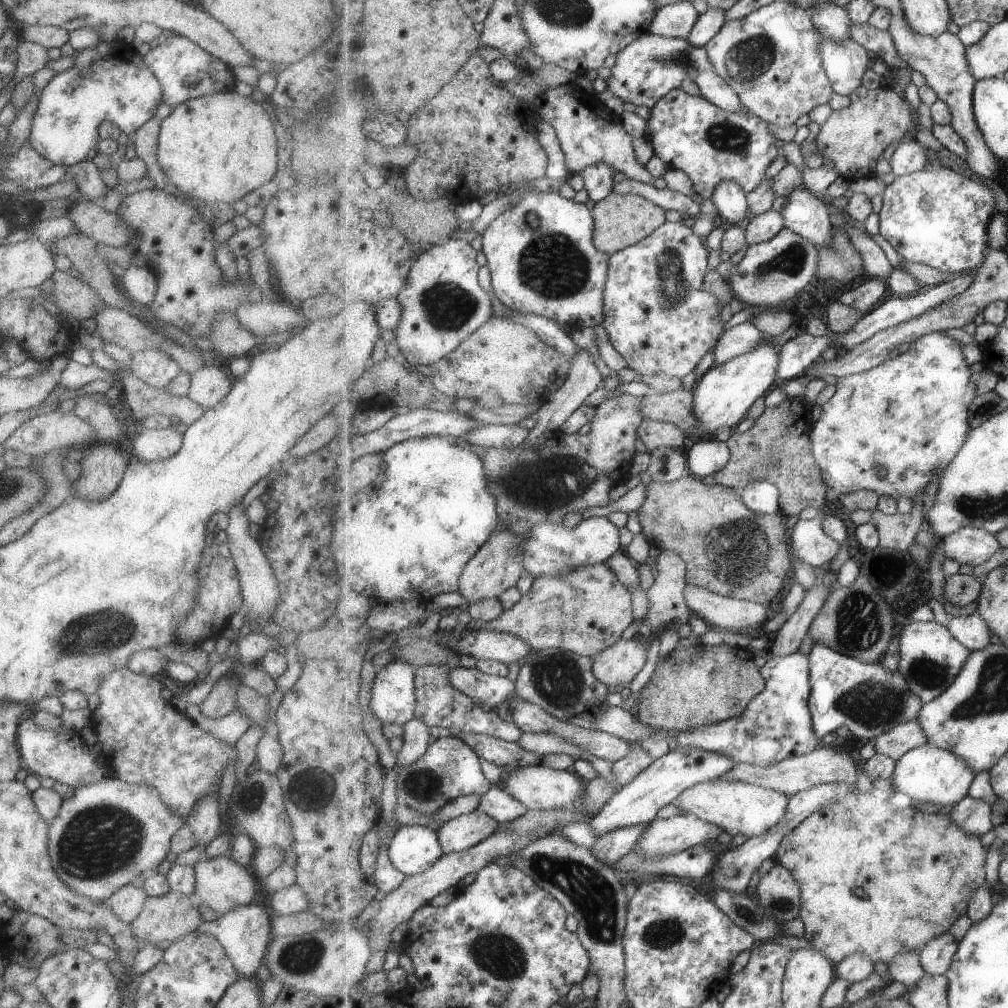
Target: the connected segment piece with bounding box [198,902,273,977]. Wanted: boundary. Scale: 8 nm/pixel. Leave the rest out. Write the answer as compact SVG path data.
M251 902L230 909L217 920L202 921L198 930L202 933L212 933L222 943L240 976L252 977L256 976L258 966L264 963L269 942L273 938L271 917L272 914L268 914L264 904Z

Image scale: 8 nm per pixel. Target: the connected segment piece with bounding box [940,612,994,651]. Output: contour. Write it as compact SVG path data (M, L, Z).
M979 613L961 617L945 616L940 618L957 637L971 651L984 650L992 642L992 627L989 622Z

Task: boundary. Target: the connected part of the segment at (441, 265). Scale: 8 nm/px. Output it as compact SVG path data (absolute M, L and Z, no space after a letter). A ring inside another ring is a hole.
M451 239L441 245L428 249L421 256L412 273L408 286L402 290L399 300L404 304L404 318L398 326L397 341L403 356L411 365L432 366L455 352L473 333L488 324L494 317L492 292L484 290L480 284L480 270L483 259L468 240Z

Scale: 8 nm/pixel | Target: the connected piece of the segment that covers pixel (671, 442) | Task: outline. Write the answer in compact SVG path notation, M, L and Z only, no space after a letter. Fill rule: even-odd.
M645 420L640 430L640 437L651 454L654 450L659 450L660 446L670 446L671 448L684 447L688 434L675 423Z

